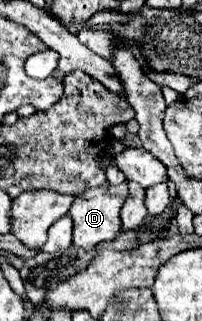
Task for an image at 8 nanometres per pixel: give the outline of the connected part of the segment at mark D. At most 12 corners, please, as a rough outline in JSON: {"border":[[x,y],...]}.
{"border":[[128,183],[76,197],[74,245],[92,251],[122,233]]}

